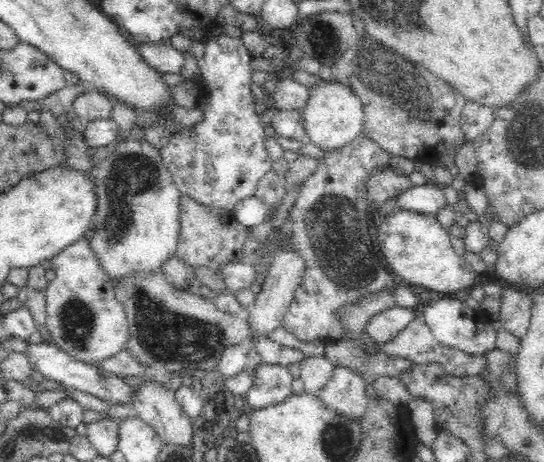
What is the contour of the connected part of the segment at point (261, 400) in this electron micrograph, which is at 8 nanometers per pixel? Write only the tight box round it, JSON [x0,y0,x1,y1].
[245,361,293,411]

